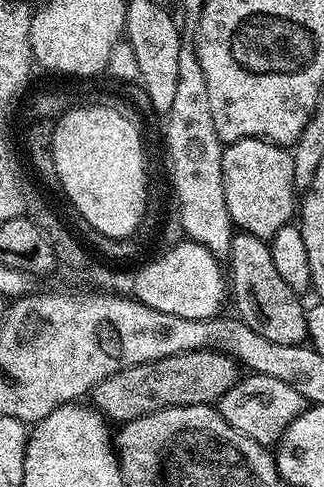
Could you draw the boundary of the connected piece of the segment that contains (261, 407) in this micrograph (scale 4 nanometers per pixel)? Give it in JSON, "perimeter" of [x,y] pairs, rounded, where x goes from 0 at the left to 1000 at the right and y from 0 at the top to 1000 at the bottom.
{"perimeter":[[[775,764],[772,774],[738,780],[667,828],[673,850],[716,877],[728,877],[765,901],[790,901],[790,910],[824,918],[843,916],[873,885],[901,871],[935,840],[948,838],[948,823],[889,795],[889,786],[864,786],[864,778],[840,778],[840,770]]]}

